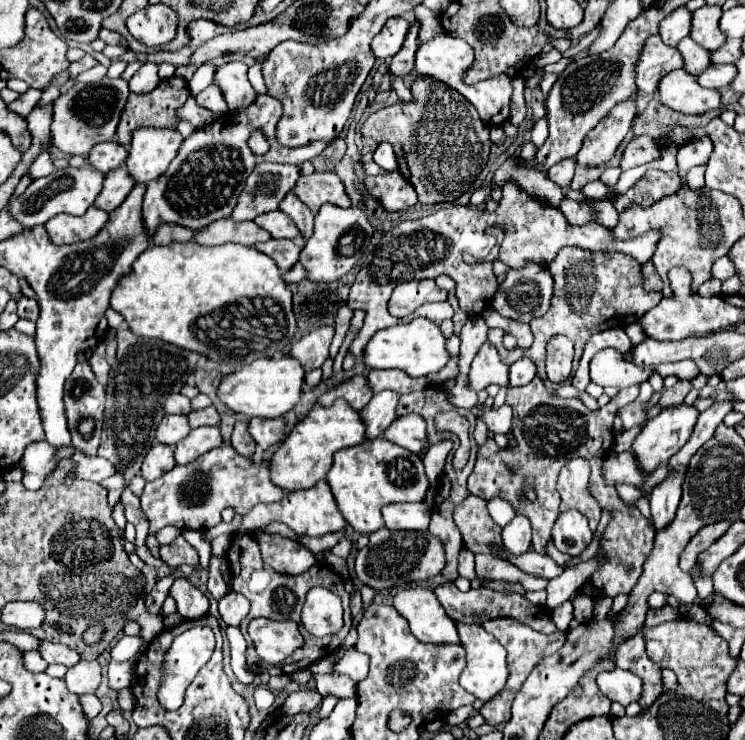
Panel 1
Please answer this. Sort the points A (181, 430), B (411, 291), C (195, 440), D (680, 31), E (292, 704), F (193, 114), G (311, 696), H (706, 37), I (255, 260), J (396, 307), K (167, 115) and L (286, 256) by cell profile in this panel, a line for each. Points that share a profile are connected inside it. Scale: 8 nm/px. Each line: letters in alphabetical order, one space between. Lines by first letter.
A
B J
C
D
E G
F
H
I
K
L

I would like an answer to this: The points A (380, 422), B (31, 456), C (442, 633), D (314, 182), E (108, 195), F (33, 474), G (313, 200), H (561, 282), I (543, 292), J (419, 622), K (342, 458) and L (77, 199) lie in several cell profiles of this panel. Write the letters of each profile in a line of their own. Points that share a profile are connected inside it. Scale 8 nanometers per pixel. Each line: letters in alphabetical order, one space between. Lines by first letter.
A
B F
C J
D G
E
H
I
K
L

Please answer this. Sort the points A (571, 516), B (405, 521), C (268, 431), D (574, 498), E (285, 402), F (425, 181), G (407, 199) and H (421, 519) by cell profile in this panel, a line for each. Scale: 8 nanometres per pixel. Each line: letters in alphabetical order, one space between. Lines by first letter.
A
B H
C
D
E
F
G

